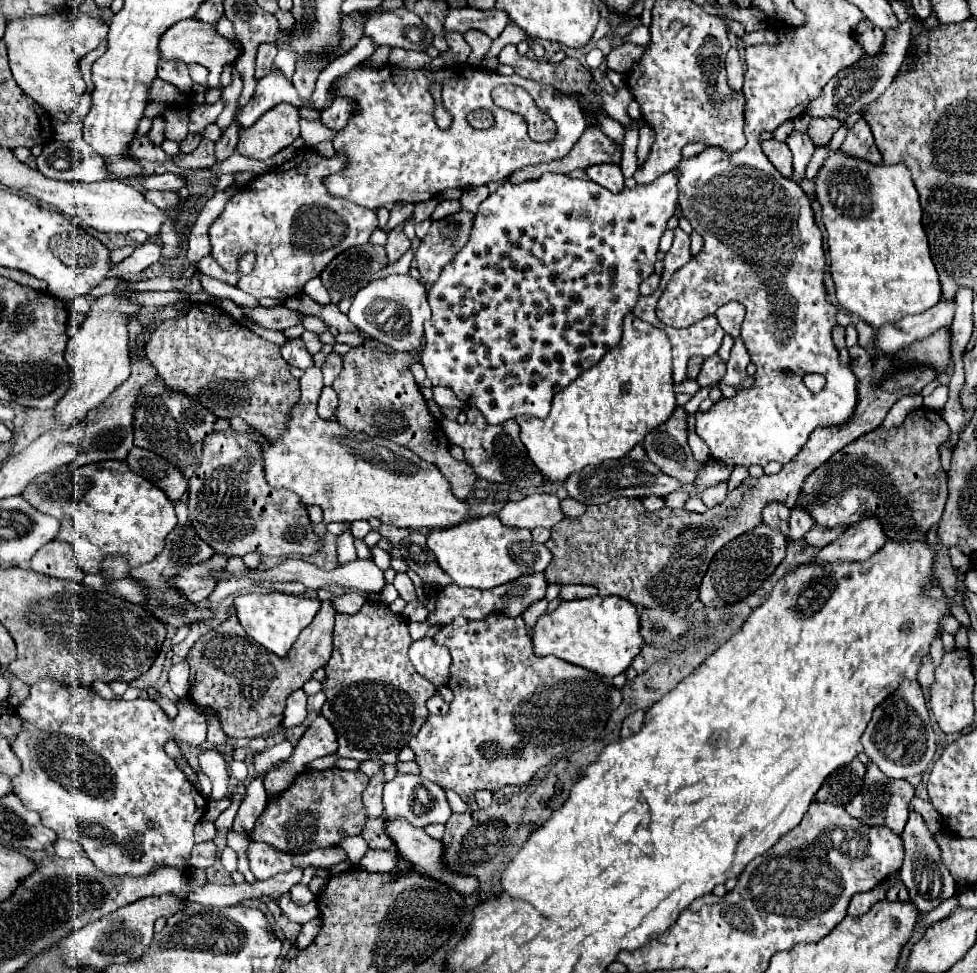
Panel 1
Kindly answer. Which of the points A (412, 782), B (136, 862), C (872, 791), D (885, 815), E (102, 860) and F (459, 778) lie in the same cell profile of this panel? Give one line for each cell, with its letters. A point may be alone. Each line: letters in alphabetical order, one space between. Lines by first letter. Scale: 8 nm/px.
A
B E
C D
F

